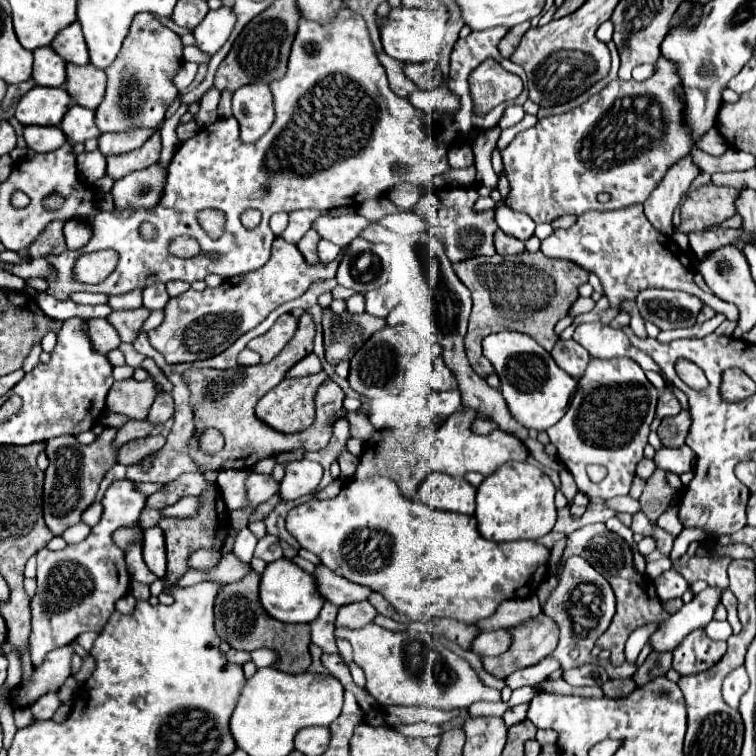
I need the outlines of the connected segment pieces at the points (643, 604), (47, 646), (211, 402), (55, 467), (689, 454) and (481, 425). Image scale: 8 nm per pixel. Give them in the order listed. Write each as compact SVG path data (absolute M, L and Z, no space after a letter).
M604 523L586 525L586 527L574 531L572 535L568 535L568 545L564 549L562 559L566 559L568 555L584 557L600 575L604 575L608 579L608 583L612 585L612 589L616 593L616 615L614 615L610 627L598 637L598 645L612 653L612 657L610 657L612 665L622 665L626 661L624 643L626 643L628 635L644 623L652 623L652 621L660 623L660 621L666 621L666 617L670 617L670 615L664 611L662 601L658 599L656 589L654 589L654 585L650 585L648 577L634 569L632 547L620 535L608 531Z
M124 479L116 481L102 499L104 513L92 533L76 545L68 545L62 551L40 549L36 553L38 563L38 591L32 599L32 633L30 653L32 663L40 665L44 657L64 645L70 645L84 631L100 631L110 619L114 605L130 589L130 573L124 563L124 551L112 541L112 533L120 527L134 527L140 511L146 505L146 497L136 491L134 483Z
M304 313L298 319L296 335L266 365L264 363L258 363L258 365L252 365L252 367L240 367L238 365L238 367L226 369L226 371L190 369L190 371L184 373L184 381L190 389L190 405L194 409L194 419L196 419L196 433L194 435L198 437L200 431L204 431L206 427L214 427L224 435L224 441L226 441L222 453L218 453L214 457L210 457L206 453L200 453L198 447L194 447L192 443L188 445L190 457L200 469L214 469L214 471L218 471L218 469L240 469L240 471L248 471L260 459L274 457L282 451L290 451L290 449L296 449L296 447L304 447L306 451L318 451L318 449L324 449L328 445L330 431L332 431L332 427L330 427L332 413L342 409L342 399L344 399L344 391L331 379L327 379L318 388L315 397L316 416L314 425L310 429L302 431L302 433L284 435L284 433L278 433L276 429L268 429L266 423L262 423L254 417L256 401L260 397L264 397L274 385L278 385L292 365L296 365L300 359L304 359L310 353L312 341L314 341L314 323L312 323L312 317L308 313Z
M106 427L104 433L92 445L82 445L70 435L46 441L44 451L48 455L50 465L46 469L44 479L44 519L54 535L62 535L68 527L80 523L82 511L86 511L94 503L102 477L112 465L118 463L118 453L114 453L112 449L112 439L116 431L116 427Z
M686 445L682 447L662 447L656 451L654 455L654 461L660 469L664 471L670 471L670 473L676 473L676 475L682 475L686 471L692 471L692 463L694 463L694 451Z
M476 419L472 423L472 431L478 433L478 435L488 435L490 431L496 429L496 423L494 421L486 421L486 419Z

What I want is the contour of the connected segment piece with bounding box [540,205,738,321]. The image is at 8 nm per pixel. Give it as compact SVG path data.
M632 205L620 211L588 211L580 215L570 229L558 229L546 237L540 249L546 257L570 259L588 273L596 273L612 309L620 309L622 301L634 301L642 289L662 287L694 293L714 311L724 313L728 321L738 319L738 309L734 305L720 301L712 293L704 293L694 283L692 259L670 237L656 233L642 211L642 205Z

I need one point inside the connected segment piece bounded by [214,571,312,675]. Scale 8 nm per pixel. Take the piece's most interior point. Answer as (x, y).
(240, 620)

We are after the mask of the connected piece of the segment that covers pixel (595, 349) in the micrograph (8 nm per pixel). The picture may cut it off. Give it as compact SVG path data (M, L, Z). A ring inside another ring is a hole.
M580 323L580 325L576 325L572 339L576 343L580 343L590 353L590 357L596 357L596 359L630 357L644 371L656 371L656 373L660 373L662 379L666 381L666 385L670 389L674 389L674 383L670 379L666 379L666 375L658 369L658 365L646 353L642 353L638 347L634 347L630 343L630 339L626 337L624 331L612 329L612 327L604 325L604 323Z

